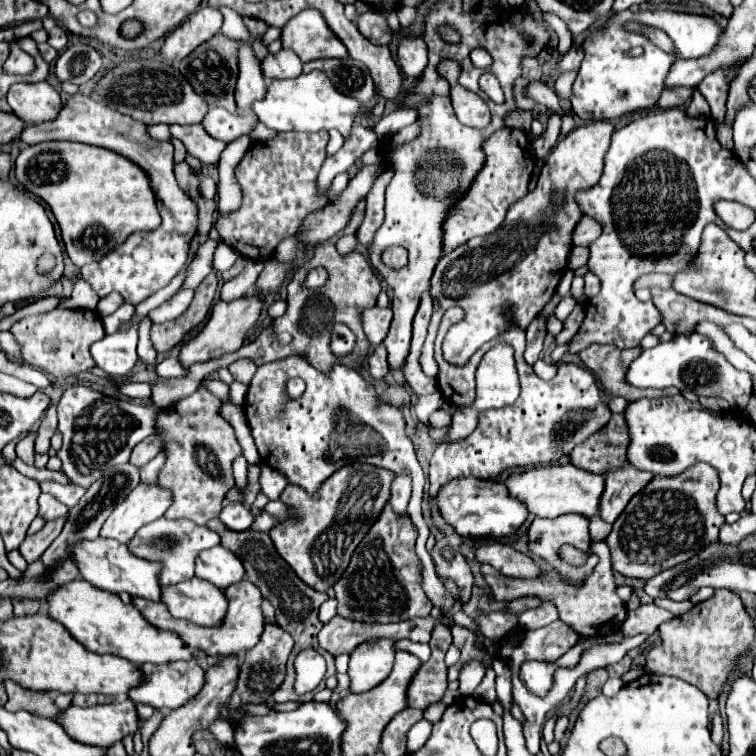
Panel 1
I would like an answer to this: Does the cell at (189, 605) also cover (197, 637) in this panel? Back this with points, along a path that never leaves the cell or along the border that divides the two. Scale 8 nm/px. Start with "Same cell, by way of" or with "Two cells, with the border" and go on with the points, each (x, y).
Two cells, with the border (162, 601), (168, 607), (170, 614), (174, 615), (174, 618), (190, 620), (190, 622), (195, 622), (205, 627), (218, 626), (222, 621)

